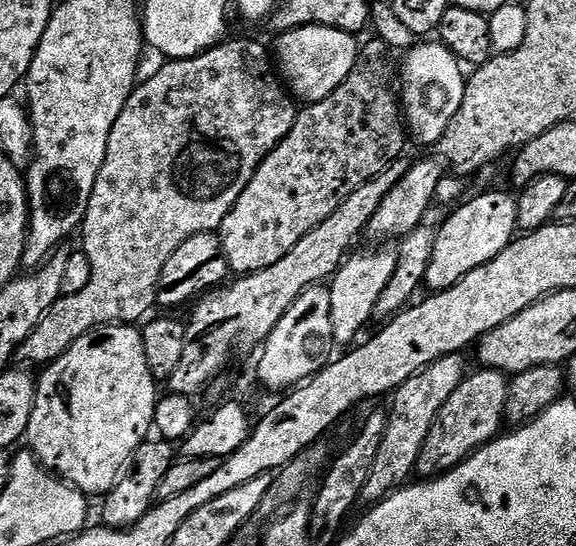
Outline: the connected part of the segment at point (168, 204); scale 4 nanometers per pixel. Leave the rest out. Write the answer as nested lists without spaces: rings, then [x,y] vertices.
[[[224,39],[215,47],[208,48],[201,55],[192,56],[190,60],[172,60],[164,63],[164,68],[157,69],[144,84],[142,81],[132,90],[129,102],[125,102],[125,110],[121,110],[121,118],[117,118],[117,122],[113,122],[113,134],[109,134],[107,157],[101,166],[101,174],[97,174],[97,182],[93,186],[93,194],[89,198],[89,206],[83,219],[81,251],[89,258],[89,266],[91,267],[89,286],[85,286],[85,290],[81,290],[77,294],[60,296],[57,303],[48,310],[43,320],[35,327],[33,334],[29,334],[29,338],[19,347],[17,356],[20,361],[23,359],[27,364],[46,366],[52,364],[57,358],[61,358],[61,354],[65,354],[65,350],[69,350],[69,346],[74,340],[94,332],[97,328],[112,324],[131,326],[142,321],[148,315],[146,312],[151,307],[153,309],[156,307],[161,270],[165,270],[165,262],[169,262],[173,250],[177,250],[177,246],[181,246],[181,242],[189,242],[189,238],[193,238],[197,234],[218,230],[225,214],[229,214],[229,210],[233,210],[237,198],[241,198],[245,186],[249,186],[253,174],[259,168],[259,163],[289,134],[297,115],[297,104],[289,95],[288,89],[281,83],[280,77],[273,67],[268,45],[266,48],[265,45],[258,44],[255,40],[231,39]]]

